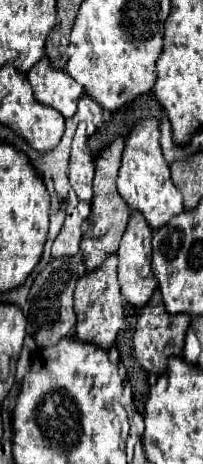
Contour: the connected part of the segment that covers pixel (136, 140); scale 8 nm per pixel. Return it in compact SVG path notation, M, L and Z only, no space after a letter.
M143 119L127 137L123 161L117 177L119 195L125 199L131 211L139 211L151 229L165 227L175 215L183 211L181 191L173 185L169 175L169 165L163 159L159 145L159 125L155 119Z

